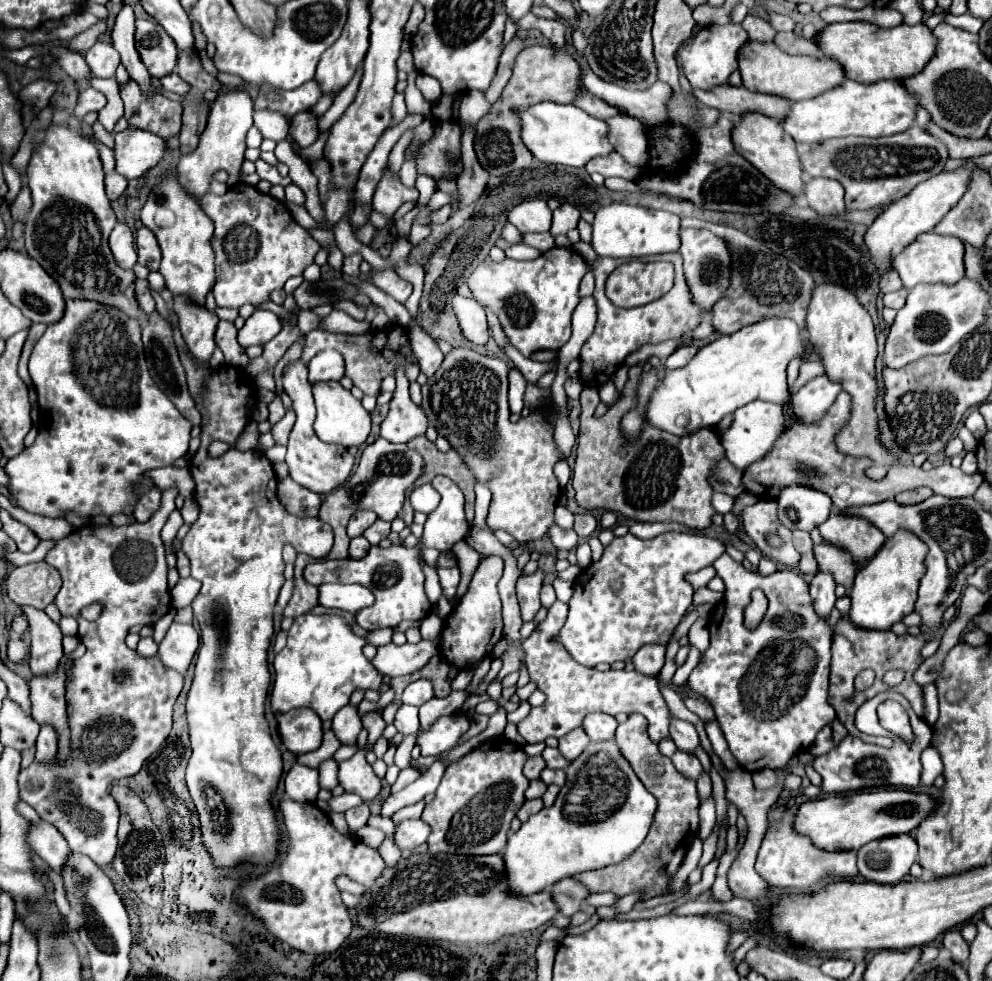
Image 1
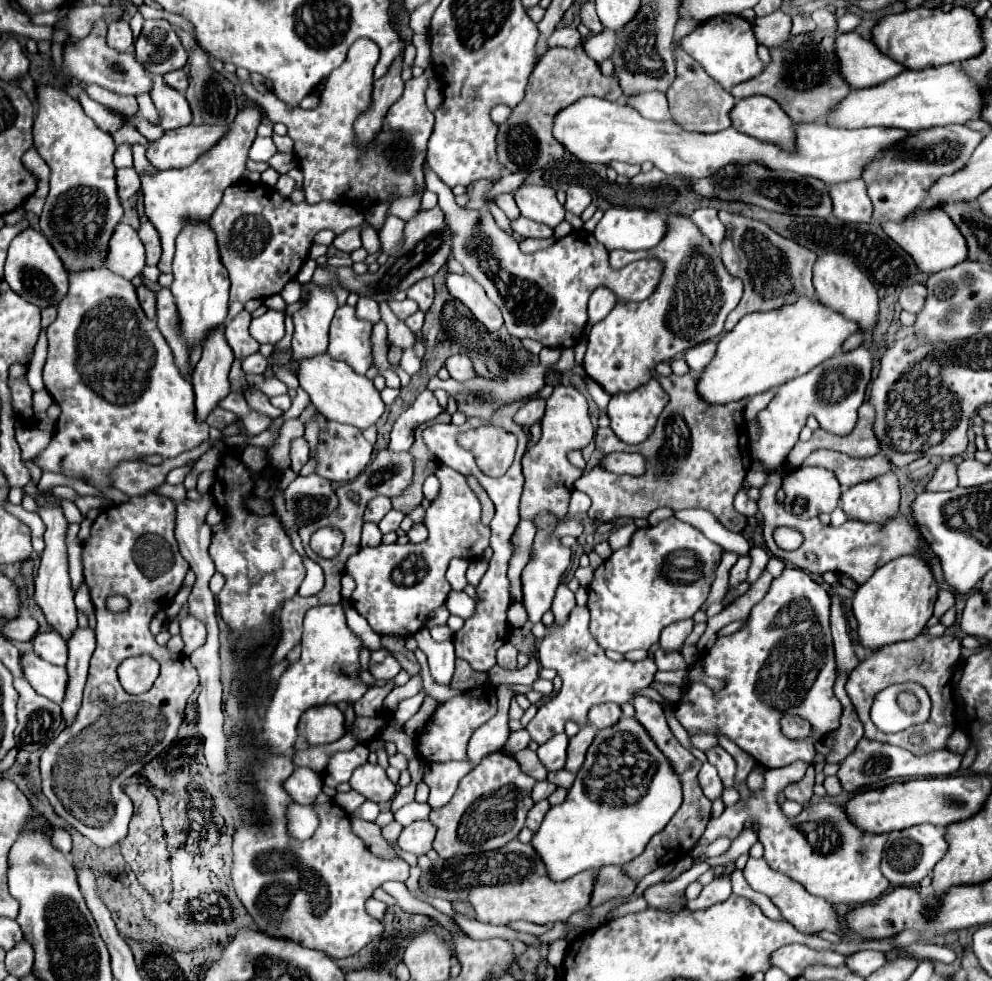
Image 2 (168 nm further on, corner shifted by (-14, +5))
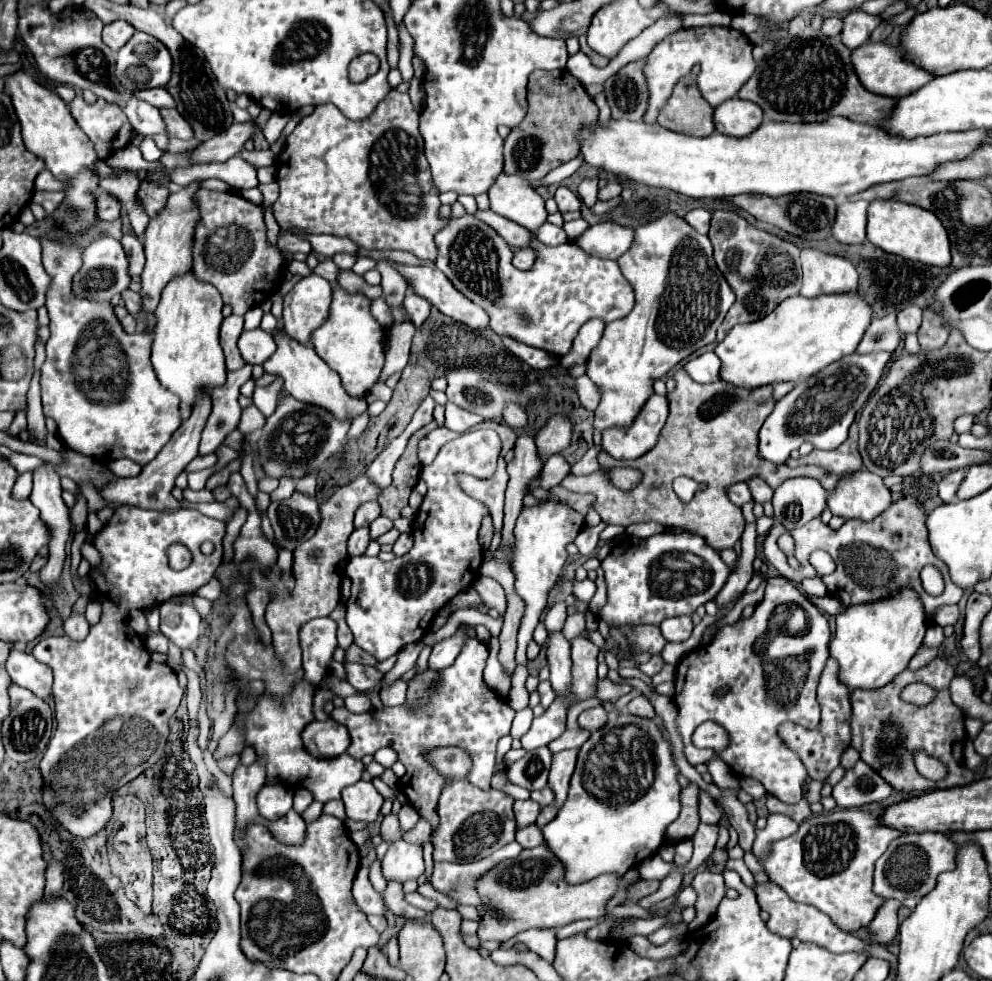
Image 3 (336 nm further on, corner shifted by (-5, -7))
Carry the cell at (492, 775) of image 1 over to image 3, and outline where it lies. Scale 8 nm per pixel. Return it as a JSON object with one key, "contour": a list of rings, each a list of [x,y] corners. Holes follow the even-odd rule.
{"contour":[[[437,747],[425,753],[425,759],[449,781],[445,783],[439,795],[439,829],[431,835],[433,843],[433,861],[455,861],[469,863],[479,861],[501,849],[503,845],[515,841],[515,817],[513,817],[513,799],[501,791],[481,791],[469,783],[469,753],[459,747]]]}

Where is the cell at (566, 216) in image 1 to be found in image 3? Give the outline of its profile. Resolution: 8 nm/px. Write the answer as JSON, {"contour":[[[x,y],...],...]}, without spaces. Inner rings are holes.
{"contour":[[[559,187],[555,191],[555,201],[557,201],[561,213],[565,213],[565,211],[579,211],[579,207],[581,207],[577,195],[571,189],[567,189],[567,187]]]}

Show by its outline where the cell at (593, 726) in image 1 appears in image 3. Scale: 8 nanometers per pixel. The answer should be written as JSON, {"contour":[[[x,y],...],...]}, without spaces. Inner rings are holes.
{"contour":[[[593,707],[593,709],[585,709],[581,715],[579,715],[579,725],[583,727],[583,729],[589,729],[589,731],[593,731],[593,729],[597,729],[597,727],[603,727],[605,725],[605,721],[607,721],[607,713],[605,713],[605,709],[603,707]]]}

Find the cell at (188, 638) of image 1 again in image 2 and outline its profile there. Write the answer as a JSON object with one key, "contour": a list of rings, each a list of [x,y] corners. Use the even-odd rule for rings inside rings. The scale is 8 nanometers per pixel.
{"contour":[[[188,615],[180,621],[180,635],[182,635],[182,641],[184,641],[184,649],[182,653],[184,655],[190,655],[192,651],[196,651],[198,647],[204,645],[206,641],[206,627],[202,621],[198,621],[196,617]]]}

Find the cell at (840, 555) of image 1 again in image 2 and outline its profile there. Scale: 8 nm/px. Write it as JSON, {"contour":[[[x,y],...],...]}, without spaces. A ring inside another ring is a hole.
{"contour":[[[768,473],[768,481],[764,487],[760,487],[760,499],[758,499],[758,511],[762,513],[762,525],[764,525],[764,541],[766,541],[766,547],[770,549],[772,555],[780,557],[782,561],[788,561],[792,563],[794,567],[800,567],[808,573],[816,573],[816,575],[822,575],[824,571],[844,571],[846,575],[850,575],[858,585],[866,583],[874,571],[882,565],[886,565],[888,561],[900,557],[900,555],[922,555],[920,549],[918,549],[918,531],[914,529],[914,525],[904,519],[904,517],[896,517],[892,519],[890,523],[886,525],[874,525],[874,523],[858,523],[858,521],[846,521],[844,525],[840,527],[822,527],[818,519],[798,519],[794,515],[790,515],[786,509],[784,509],[784,503],[780,503],[776,499],[776,491],[778,491],[778,485],[782,483],[780,475],[776,473]],[[770,503],[778,503],[778,505],[770,505]],[[780,525],[788,525],[788,527],[794,527],[798,529],[802,535],[804,535],[804,543],[800,549],[796,551],[784,551],[780,549],[774,539],[772,539],[772,531]],[[808,553],[814,553],[816,555],[816,561],[808,561]]]}

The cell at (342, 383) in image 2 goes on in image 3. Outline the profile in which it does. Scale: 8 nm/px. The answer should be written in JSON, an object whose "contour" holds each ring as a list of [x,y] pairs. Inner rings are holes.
{"contour":[[[281,329],[273,331],[273,339],[277,343],[277,351],[263,363],[263,369],[265,369],[265,373],[273,373],[273,375],[283,377],[285,389],[295,399],[301,399],[305,403],[313,403],[319,407],[329,407],[329,411],[333,411],[333,415],[337,415],[337,419],[353,419],[359,413],[367,411],[365,399],[349,399],[349,395],[345,395],[345,389],[341,387],[339,375],[333,369],[329,369],[327,363],[323,363],[319,359],[319,355],[315,353],[315,349],[311,345],[303,345],[303,343],[291,339]]]}

